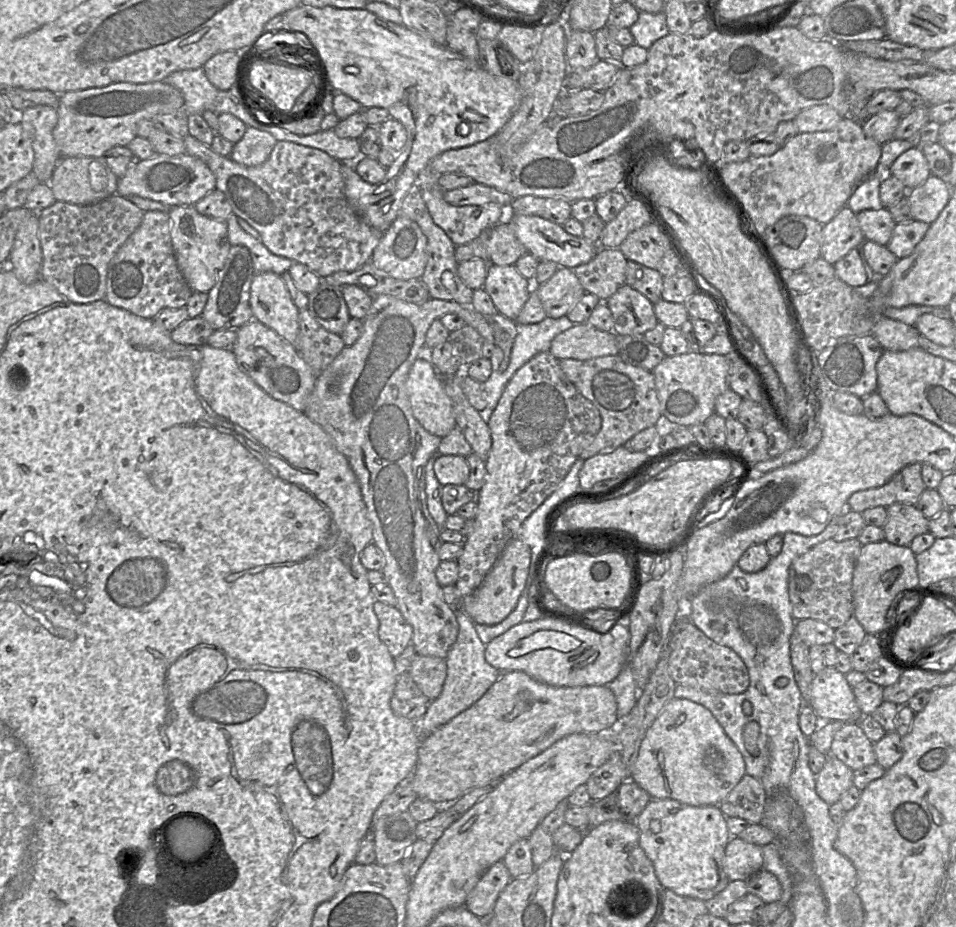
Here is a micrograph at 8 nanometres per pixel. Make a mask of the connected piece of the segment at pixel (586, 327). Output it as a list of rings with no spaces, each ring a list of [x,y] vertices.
[[[587,322],[575,324],[558,334],[549,349],[557,359],[589,360],[618,355],[617,335],[602,331]]]

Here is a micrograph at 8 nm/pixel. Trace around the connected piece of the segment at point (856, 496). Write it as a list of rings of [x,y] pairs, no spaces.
[[[921,463],[909,464],[883,486],[855,492],[848,499],[847,509],[862,513],[875,507],[888,508],[895,503],[916,505],[926,489],[921,466]]]

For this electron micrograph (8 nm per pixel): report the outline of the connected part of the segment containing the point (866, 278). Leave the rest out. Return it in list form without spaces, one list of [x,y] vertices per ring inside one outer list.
[[[862,247],[852,249],[834,264],[836,277],[852,287],[866,285],[876,279],[876,274],[866,261]]]

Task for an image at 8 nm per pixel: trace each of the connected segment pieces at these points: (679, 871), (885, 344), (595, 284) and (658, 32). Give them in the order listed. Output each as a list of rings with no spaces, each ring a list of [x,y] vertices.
[[[652,799],[636,819],[640,846],[653,863],[666,890],[708,901],[724,890],[730,880],[723,868],[726,846],[732,835],[719,805],[690,806],[674,799]]]
[[[876,318],[872,335],[884,350],[907,351],[919,347],[919,332],[915,326],[892,320]]]
[[[599,248],[593,259],[572,270],[587,293],[605,302],[626,283],[627,262],[619,248]]]
[[[639,11],[637,21],[629,30],[634,38],[634,44],[646,50],[670,33],[664,11],[656,14]]]

